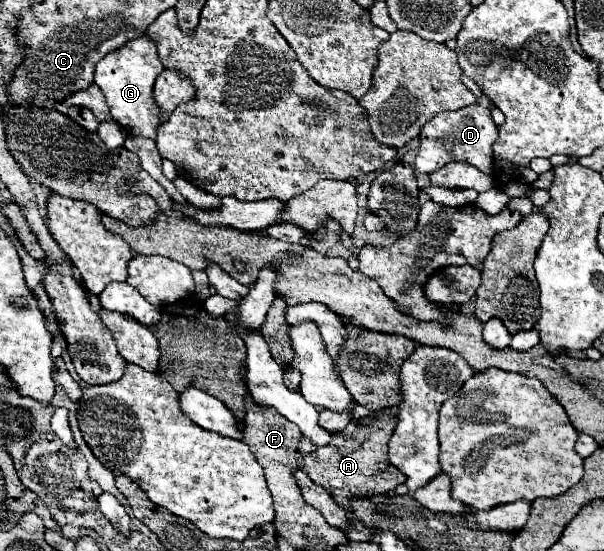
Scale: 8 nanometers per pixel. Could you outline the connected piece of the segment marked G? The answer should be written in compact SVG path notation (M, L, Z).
M142 34L134 42L126 42L120 50L108 52L98 62L94 82L102 88L106 102L112 110L112 116L128 134L136 134L152 140L156 138L156 128L160 124L160 118L158 118L158 108L152 94L152 86L162 70L164 66L158 58L156 42L148 34Z

